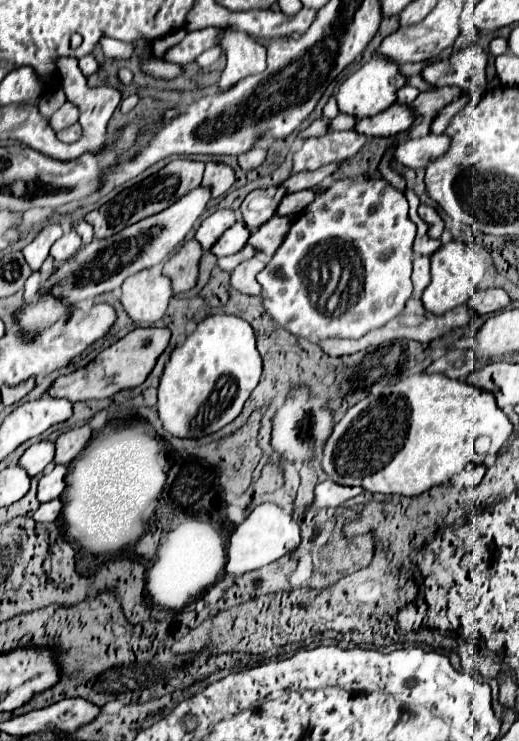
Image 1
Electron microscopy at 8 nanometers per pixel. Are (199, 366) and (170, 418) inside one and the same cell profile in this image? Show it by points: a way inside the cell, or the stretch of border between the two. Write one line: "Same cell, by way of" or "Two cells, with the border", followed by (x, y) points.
Same cell, by way of (187, 391)

